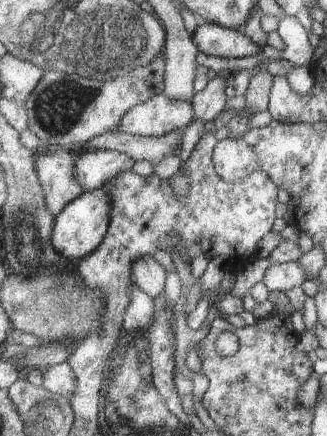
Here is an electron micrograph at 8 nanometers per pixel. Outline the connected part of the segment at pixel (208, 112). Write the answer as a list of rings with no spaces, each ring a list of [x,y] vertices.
[[[219,74],[207,84],[207,87],[203,91],[197,92],[192,97],[196,119],[204,122],[211,121],[221,111],[227,109],[228,98],[225,89],[227,89],[230,80],[230,75]]]

